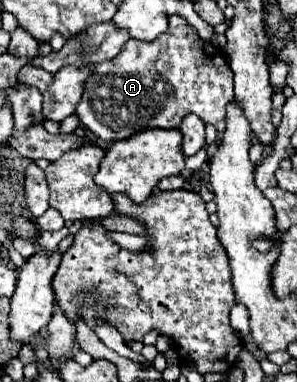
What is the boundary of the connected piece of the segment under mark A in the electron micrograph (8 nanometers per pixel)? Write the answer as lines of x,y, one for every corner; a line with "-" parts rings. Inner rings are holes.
171,16
167,32
159,38
151,42
131,38
117,58
101,62
95,68
93,76
85,82
77,114
81,124
101,140
117,142
143,130
176,128
187,114
194,113
205,124
216,127
219,146
226,127
225,113
231,102
235,102
233,72
227,66
225,54
211,42
201,40
181,16

